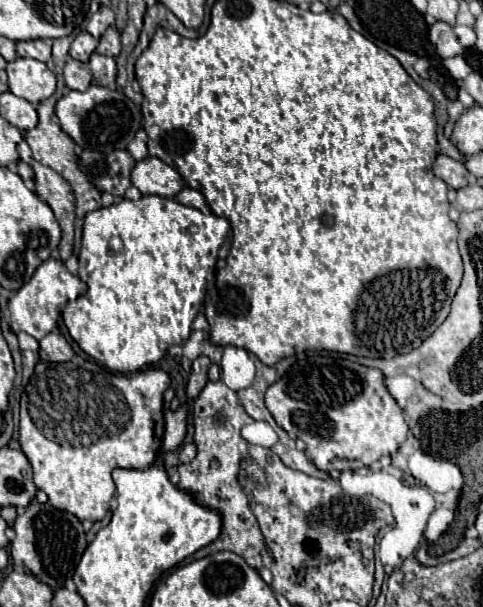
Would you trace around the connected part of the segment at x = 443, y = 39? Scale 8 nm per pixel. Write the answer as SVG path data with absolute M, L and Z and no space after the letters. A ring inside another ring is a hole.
M437 20L429 30L429 40L435 44L437 54L441 58L451 58L451 56L457 56L463 52L459 38L453 32L453 26L449 26L447 22Z

